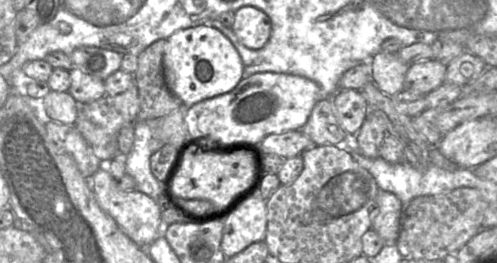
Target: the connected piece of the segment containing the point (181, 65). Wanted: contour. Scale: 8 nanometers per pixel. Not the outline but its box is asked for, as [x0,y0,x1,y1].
[163,24,243,108]

